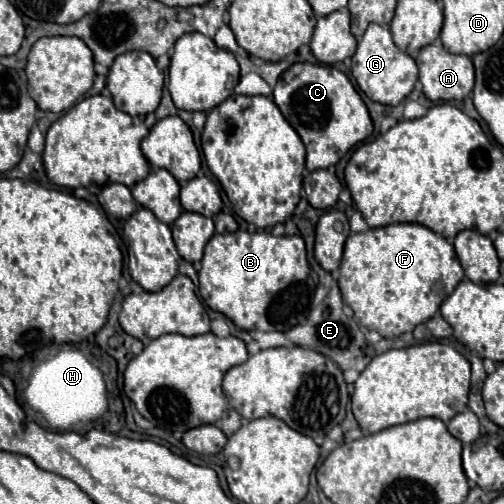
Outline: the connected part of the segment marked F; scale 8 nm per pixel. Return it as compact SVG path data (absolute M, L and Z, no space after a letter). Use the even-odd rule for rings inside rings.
M394 223L364 233L352 233L344 245L344 257L340 265L340 293L346 305L352 307L354 317L366 327L378 331L382 337L400 337L402 333L414 331L416 325L434 317L442 301L456 289L464 279L464 269L456 257L454 247L438 233L424 225Z

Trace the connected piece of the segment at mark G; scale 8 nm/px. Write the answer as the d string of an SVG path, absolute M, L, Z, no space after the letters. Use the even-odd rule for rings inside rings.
M370 23L362 39L358 41L356 53L352 55L352 75L358 87L372 101L382 105L398 105L402 99L406 99L412 93L414 83L418 79L418 65L408 53L400 51L394 45L388 25Z

